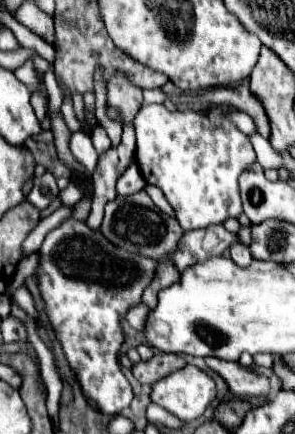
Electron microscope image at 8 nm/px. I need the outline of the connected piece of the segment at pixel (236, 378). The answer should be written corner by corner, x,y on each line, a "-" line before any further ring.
207,357
205,361
215,373
219,373
227,381
233,395
237,397
267,397
269,395
271,387
267,377
257,375
255,371
245,369
233,361
223,361
215,357

